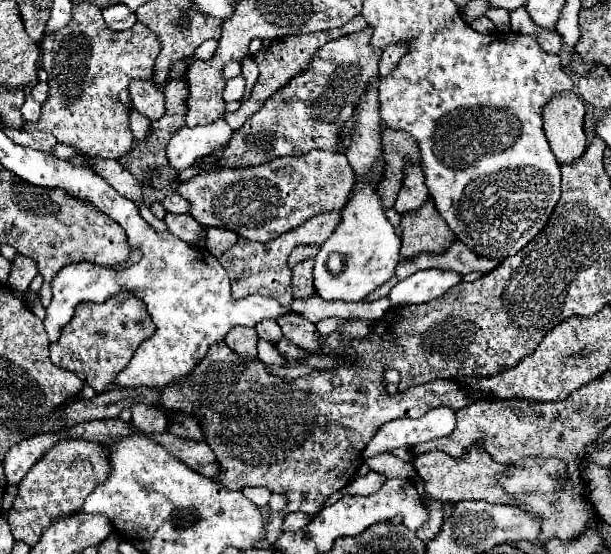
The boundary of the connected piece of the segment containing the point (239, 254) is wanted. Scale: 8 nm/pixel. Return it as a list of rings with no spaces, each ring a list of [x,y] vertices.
[[[330,212],[330,214],[318,214],[314,218],[310,218],[306,224],[262,244],[262,242],[252,242],[246,238],[238,238],[238,242],[228,248],[218,262],[222,266],[226,266],[228,276],[230,276],[230,284],[232,284],[232,296],[234,298],[244,298],[250,294],[260,294],[260,296],[268,296],[278,300],[282,306],[290,306],[290,300],[294,300],[292,296],[292,288],[290,288],[290,268],[286,264],[290,252],[296,246],[304,246],[304,244],[318,244],[321,246],[326,242],[326,238],[334,232],[334,226],[338,222],[338,212]]]

